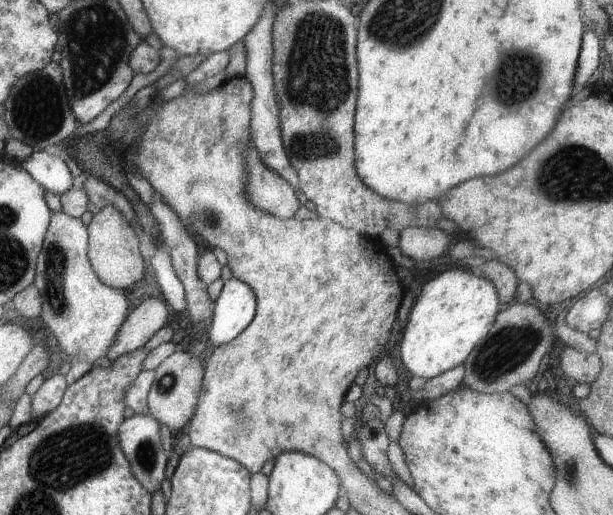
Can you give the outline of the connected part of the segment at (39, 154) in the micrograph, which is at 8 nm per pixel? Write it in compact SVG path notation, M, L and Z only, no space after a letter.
M33 151L21 164L45 190L53 191L59 196L69 190L73 184L71 172L65 161L43 151Z

